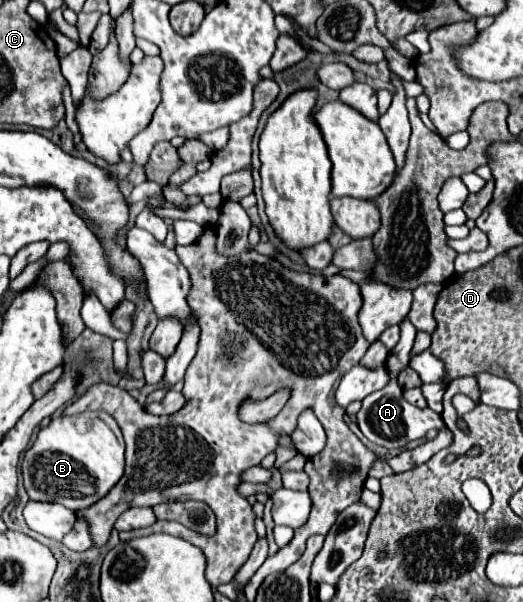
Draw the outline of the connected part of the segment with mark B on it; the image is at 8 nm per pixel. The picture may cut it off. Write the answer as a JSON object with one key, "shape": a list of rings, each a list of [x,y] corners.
{"shape":[[[54,412],[50,424],[40,428],[34,444],[22,460],[22,480],[30,500],[58,502],[78,512],[92,506],[108,494],[108,490],[124,474],[124,440],[112,430],[98,412],[82,412],[60,416]]]}

